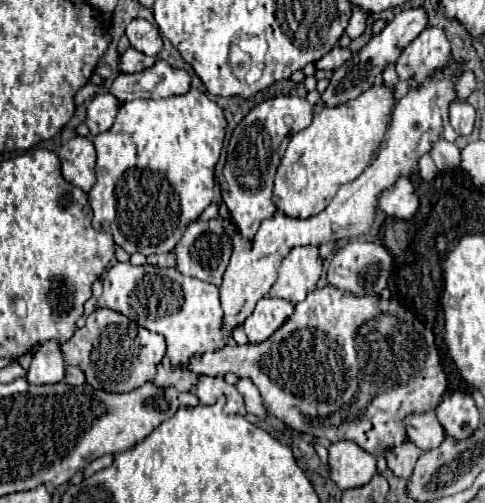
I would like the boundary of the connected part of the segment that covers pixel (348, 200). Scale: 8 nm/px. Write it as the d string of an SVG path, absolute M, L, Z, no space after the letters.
M448 69L434 73L424 87L416 91L408 91L396 103L396 109L392 113L392 125L388 129L388 141L386 147L380 151L378 159L370 167L366 167L360 177L342 185L340 191L334 195L332 203L322 213L310 219L292 219L282 213L276 213L274 217L262 221L254 239L246 239L240 231L236 231L232 235L234 251L220 285L220 305L224 311L222 327L226 331L234 331L246 321L246 317L250 317L258 299L262 299L276 283L282 259L296 245L322 245L326 241L336 241L342 237L354 237L366 233L374 221L376 195L382 189L390 187L394 183L394 177L400 175L408 177L410 173L414 173L418 169L416 165L418 157L430 151L430 143L434 139L442 137L446 141L456 141L458 133L448 123L448 105L454 99L456 99L454 75Z

